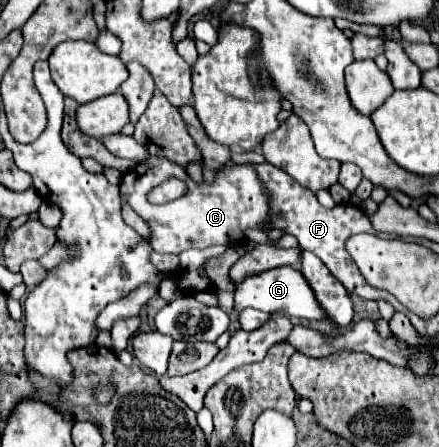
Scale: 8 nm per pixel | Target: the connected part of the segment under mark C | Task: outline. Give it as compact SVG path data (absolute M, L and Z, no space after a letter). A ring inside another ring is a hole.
M152 155L148 157L148 163L140 163L132 171L122 175L119 189L120 194L126 196L130 207L150 225L150 243L152 249L158 253L180 255L182 251L192 247L206 249L212 245L236 245L246 241L246 229L268 229L270 225L270 193L250 163L224 165L220 171L216 171L212 183L196 183L178 163L168 163L168 159ZM168 177L184 179L184 183L188 185L188 193L166 205L146 203L144 191L160 185Z

